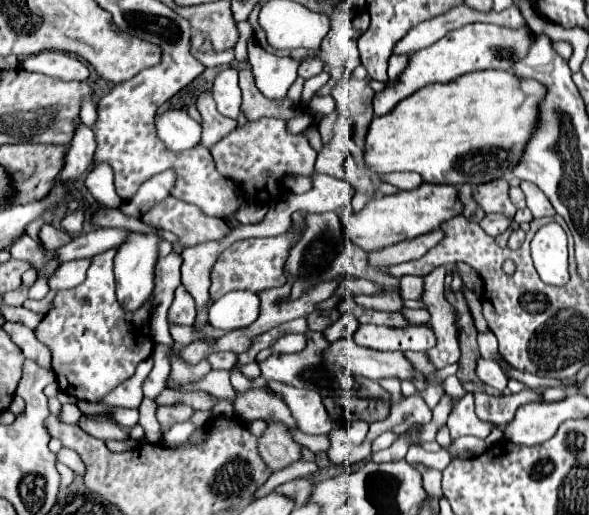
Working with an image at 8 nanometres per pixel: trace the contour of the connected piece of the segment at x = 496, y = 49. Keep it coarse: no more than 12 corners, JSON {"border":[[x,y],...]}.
{"border":[[470,23],[410,53],[374,95],[376,115],[430,83],[510,71],[530,29]]}

